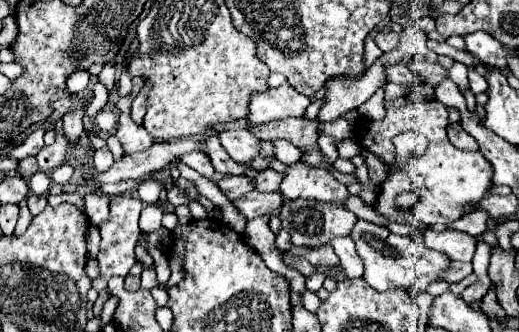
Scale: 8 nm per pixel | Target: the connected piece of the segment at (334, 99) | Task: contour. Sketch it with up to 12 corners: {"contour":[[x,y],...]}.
{"contour":[[402,51],[382,53],[360,79],[326,83],[320,123],[340,119],[388,83],[386,65]]}

